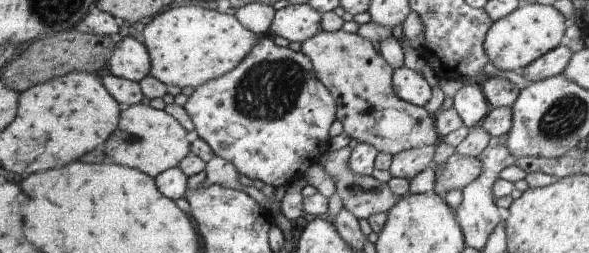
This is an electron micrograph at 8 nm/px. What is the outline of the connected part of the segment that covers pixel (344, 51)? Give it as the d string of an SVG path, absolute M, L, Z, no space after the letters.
M344 30L325 32L302 42L301 51L313 63L317 78L329 89L337 105L343 132L358 142L368 142L390 155L418 146L435 146L441 140L434 117L425 107L400 99L392 87L393 67L374 50L369 39Z

